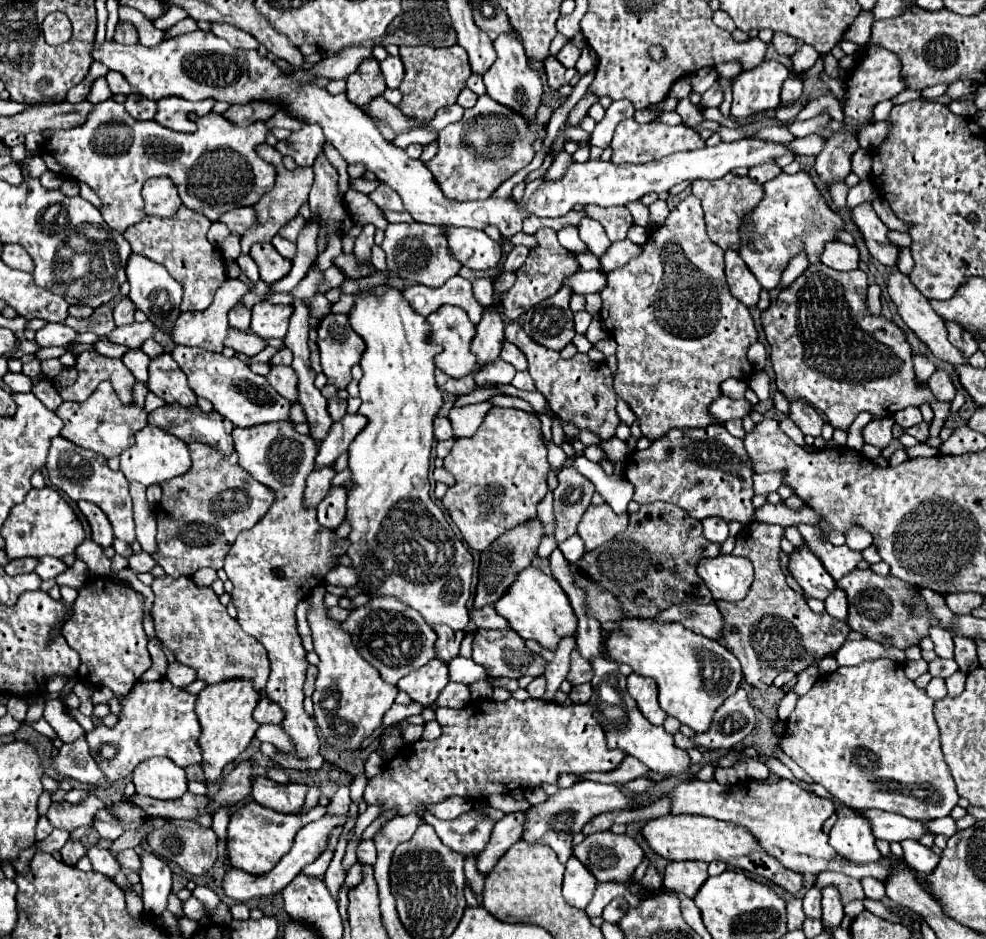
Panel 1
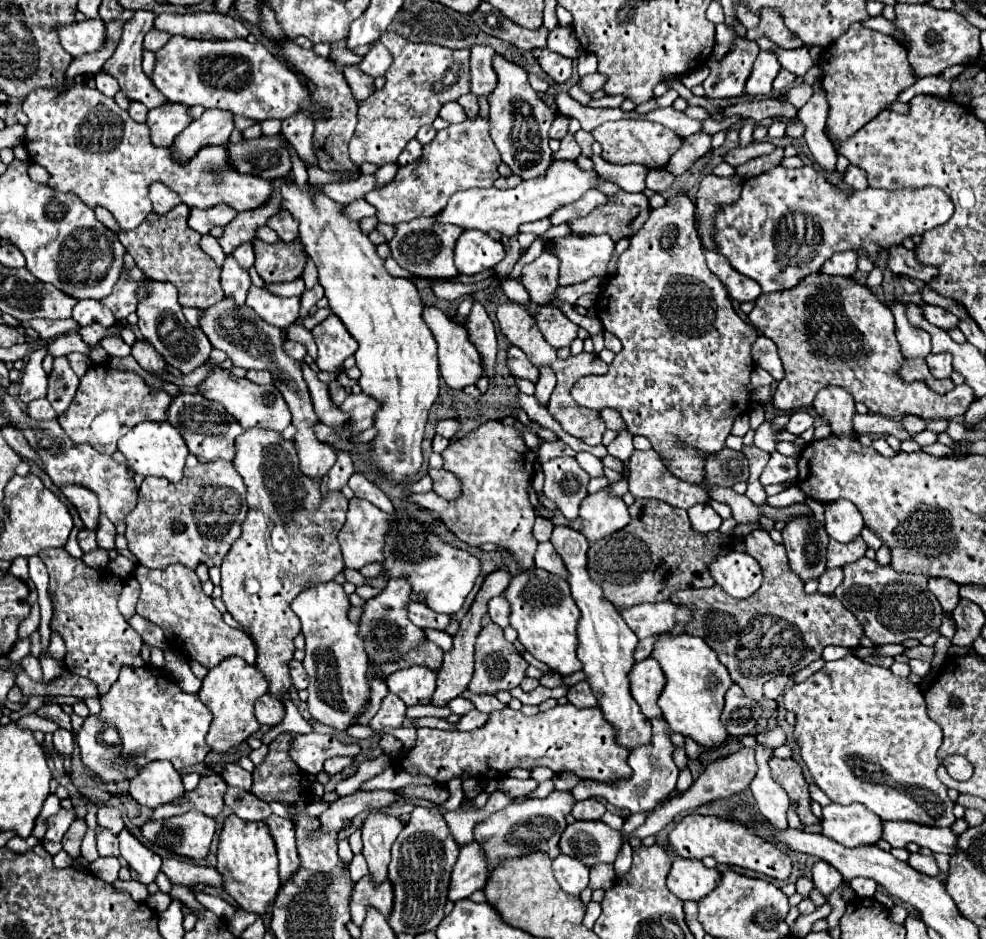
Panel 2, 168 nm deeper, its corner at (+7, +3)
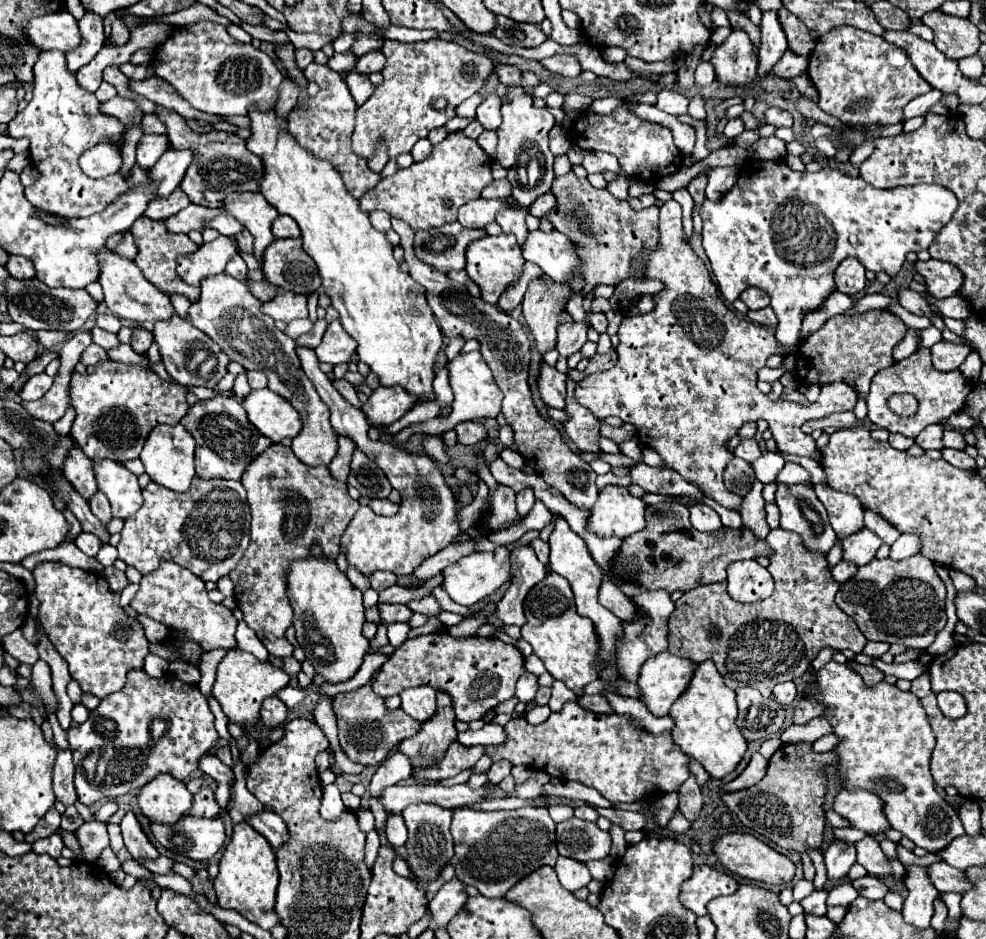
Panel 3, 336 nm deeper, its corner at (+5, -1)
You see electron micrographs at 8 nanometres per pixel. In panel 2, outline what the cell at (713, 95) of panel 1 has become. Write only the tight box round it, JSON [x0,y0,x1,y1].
[702,39,760,101]

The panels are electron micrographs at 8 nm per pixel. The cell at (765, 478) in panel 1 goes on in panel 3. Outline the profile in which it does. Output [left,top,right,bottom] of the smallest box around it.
[776,463,810,483]

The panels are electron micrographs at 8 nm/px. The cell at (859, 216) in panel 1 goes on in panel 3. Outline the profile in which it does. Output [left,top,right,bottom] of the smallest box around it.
[916,259,962,299]

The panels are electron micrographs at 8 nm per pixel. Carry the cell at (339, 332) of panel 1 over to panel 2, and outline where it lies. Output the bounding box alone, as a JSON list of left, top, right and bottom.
[312,313,358,373]

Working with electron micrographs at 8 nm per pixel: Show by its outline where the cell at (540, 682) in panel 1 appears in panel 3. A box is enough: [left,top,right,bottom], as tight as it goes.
[516,673,538,703]

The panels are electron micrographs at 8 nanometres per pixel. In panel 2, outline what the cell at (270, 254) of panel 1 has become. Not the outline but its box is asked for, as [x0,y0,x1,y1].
[252,239,306,283]

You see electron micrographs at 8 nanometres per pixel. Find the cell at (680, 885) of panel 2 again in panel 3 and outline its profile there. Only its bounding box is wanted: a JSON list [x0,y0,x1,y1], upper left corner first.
[680,867,738,917]

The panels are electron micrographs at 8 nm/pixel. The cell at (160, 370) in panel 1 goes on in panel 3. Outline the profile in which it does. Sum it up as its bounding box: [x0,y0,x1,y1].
[130,325,154,353]

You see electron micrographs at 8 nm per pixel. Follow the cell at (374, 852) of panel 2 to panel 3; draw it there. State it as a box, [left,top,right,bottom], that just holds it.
[370,751,412,829]

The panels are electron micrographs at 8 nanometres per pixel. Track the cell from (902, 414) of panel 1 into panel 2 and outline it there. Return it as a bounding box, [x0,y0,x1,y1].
[900,413,926,433]

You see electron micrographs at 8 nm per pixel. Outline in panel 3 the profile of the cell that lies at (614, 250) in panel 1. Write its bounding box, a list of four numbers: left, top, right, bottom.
[522,231,586,323]

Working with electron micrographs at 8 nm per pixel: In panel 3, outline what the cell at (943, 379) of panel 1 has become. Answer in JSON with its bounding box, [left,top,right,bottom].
[932,341,970,371]

